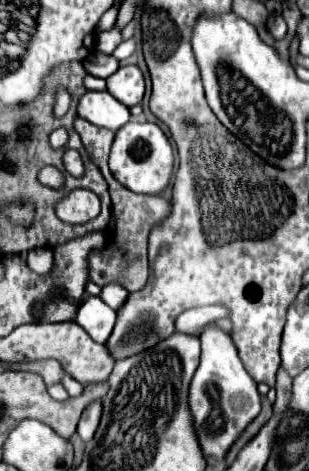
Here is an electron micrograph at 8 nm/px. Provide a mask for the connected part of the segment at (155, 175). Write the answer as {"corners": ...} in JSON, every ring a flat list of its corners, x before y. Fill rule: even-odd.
{"corners":[[129,122,115,134,109,168,125,188,137,194,161,194,173,176,173,148,157,124]]}

